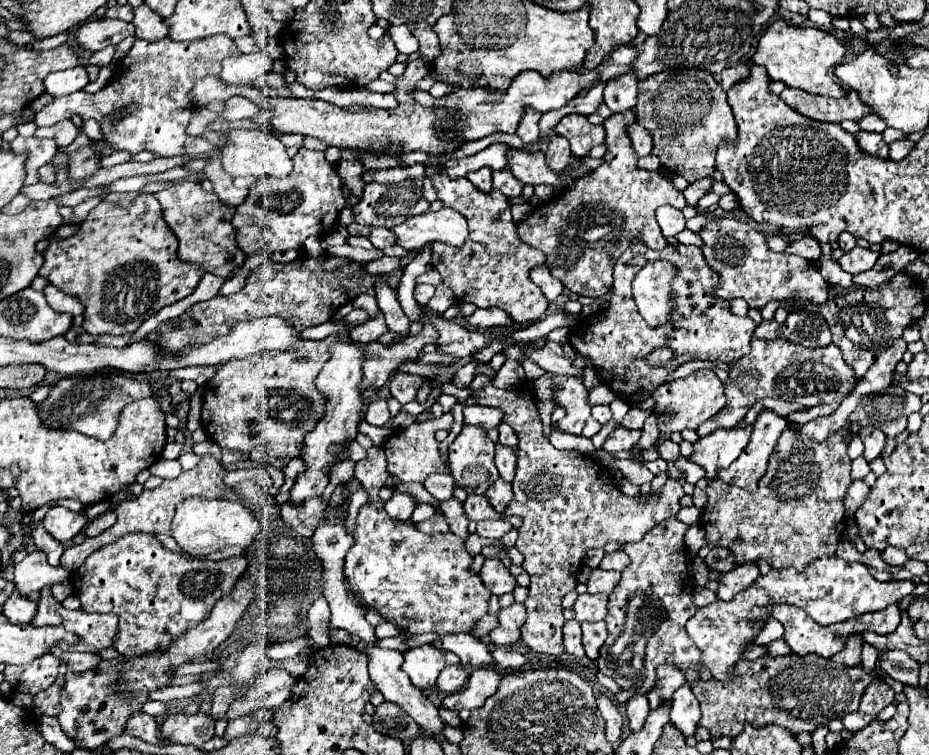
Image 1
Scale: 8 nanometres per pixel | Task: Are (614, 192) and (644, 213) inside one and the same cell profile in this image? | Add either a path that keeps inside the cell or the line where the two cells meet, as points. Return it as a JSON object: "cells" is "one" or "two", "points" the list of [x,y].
{"cells":"one","points":[[625,197],[632,204]]}

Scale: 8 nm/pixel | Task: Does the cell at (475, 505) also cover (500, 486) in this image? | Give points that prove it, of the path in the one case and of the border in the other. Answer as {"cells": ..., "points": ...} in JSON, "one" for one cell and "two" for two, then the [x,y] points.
{"cells":"two","points":[[485,494],[487,501],[489,501],[490,508],[493,508],[498,514],[501,514],[502,516]]}

